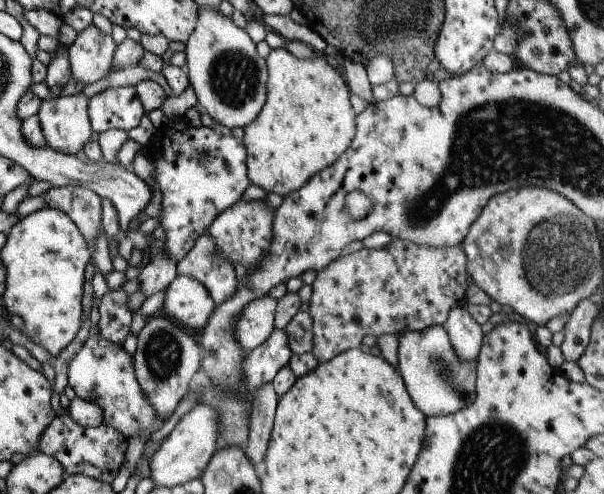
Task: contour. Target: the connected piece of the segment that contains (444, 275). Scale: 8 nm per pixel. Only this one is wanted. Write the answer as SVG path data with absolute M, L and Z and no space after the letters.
M392 239L379 249L363 247L354 253L336 257L316 273L311 283L312 293L307 311L312 319L311 353L319 363L323 363L341 352L358 349L366 336L399 335L404 331L442 325L450 308L456 303L465 302L466 276L465 254L460 246L427 247Z

